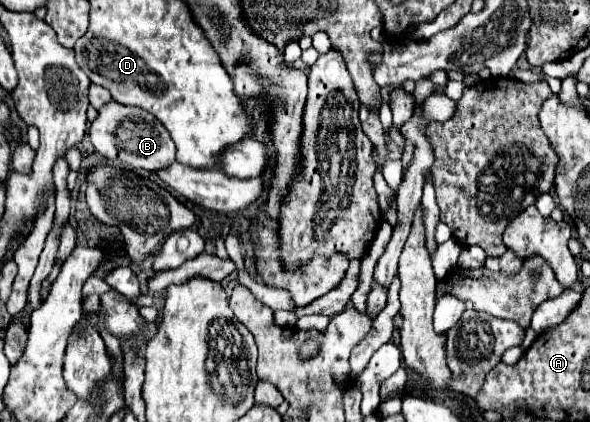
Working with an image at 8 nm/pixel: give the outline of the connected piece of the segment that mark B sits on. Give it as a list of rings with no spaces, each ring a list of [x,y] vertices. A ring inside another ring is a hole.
[[[109,101],[99,109],[97,119],[89,127],[89,139],[97,153],[101,153],[109,163],[125,165],[133,169],[145,169],[145,171],[161,171],[167,169],[175,161],[175,143],[171,141],[167,129],[157,121],[151,113],[139,109],[139,107],[125,107],[117,101]],[[129,121],[135,125],[133,131],[123,129],[123,123]]]

